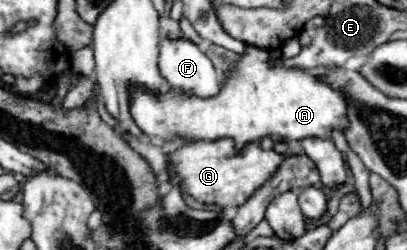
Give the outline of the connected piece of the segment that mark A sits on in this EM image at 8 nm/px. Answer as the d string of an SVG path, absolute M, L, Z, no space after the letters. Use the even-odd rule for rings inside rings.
M250 45L238 63L238 69L228 77L226 85L216 97L200 99L176 89L150 95L144 89L136 89L132 93L130 113L150 139L216 141L222 137L232 137L238 149L242 149L248 141L260 141L266 135L270 135L274 141L330 137L332 129L344 129L348 125L346 99L340 91L334 91L308 71L270 67L268 51Z

